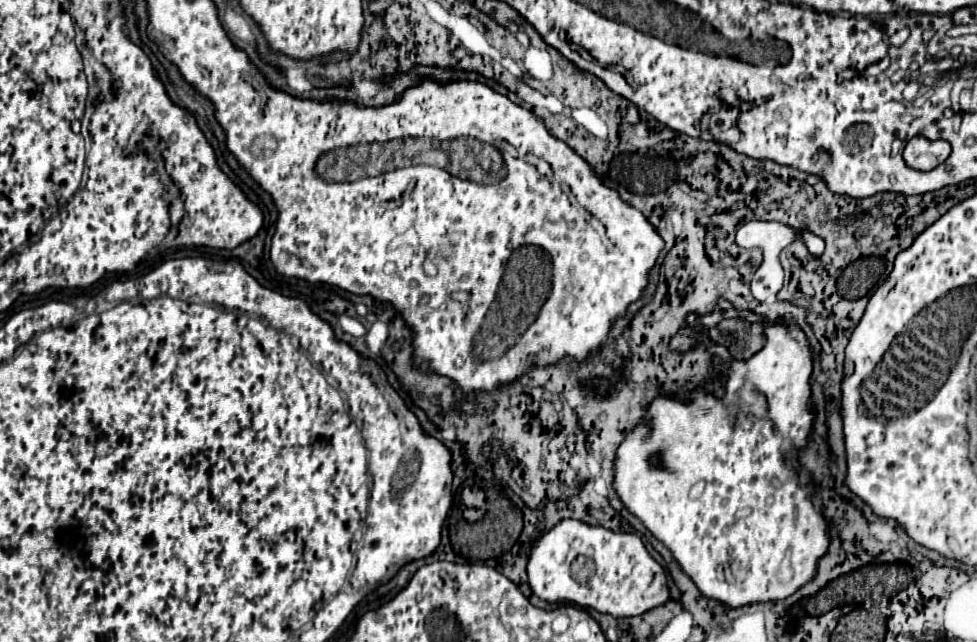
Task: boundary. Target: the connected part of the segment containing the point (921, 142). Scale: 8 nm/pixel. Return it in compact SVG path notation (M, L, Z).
M913 137L905 147L905 161L917 171L931 171L939 167L951 153L947 141L927 141L925 137Z

